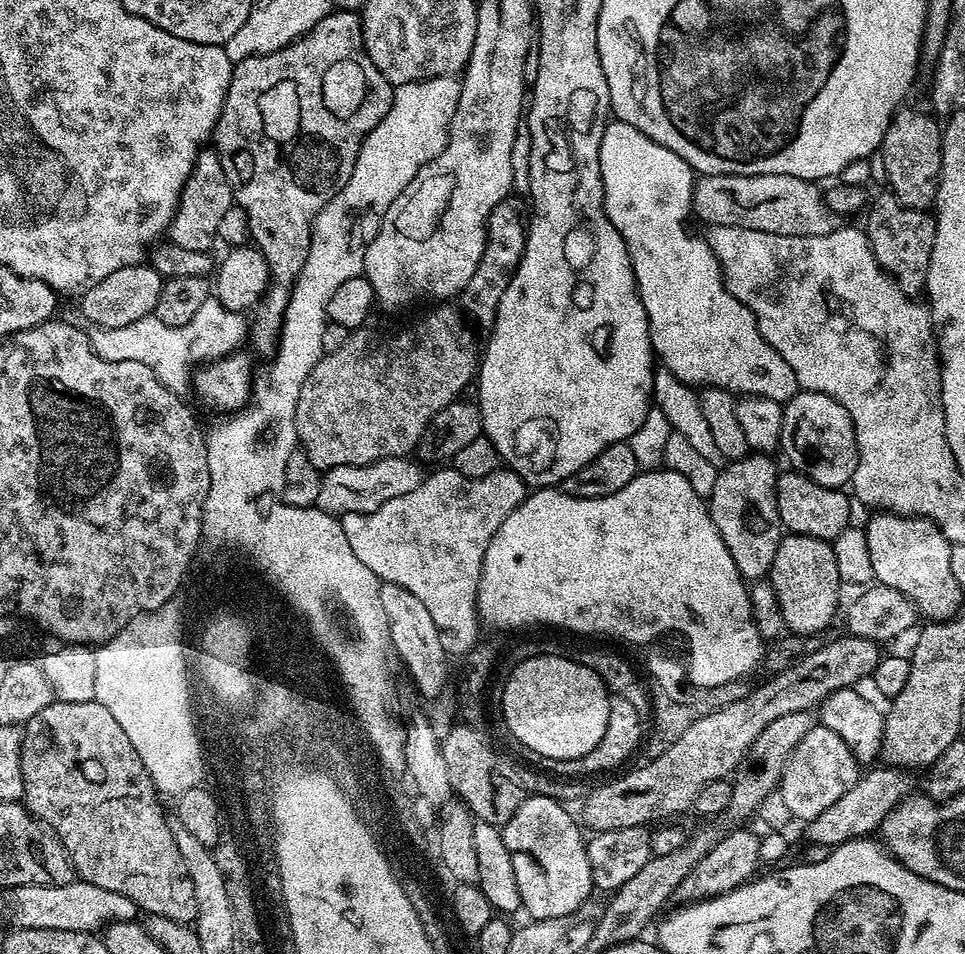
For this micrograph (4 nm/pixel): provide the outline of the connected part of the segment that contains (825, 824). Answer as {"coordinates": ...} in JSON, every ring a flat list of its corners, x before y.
{"coordinates":[[891,766,876,767,869,767,860,779,854,782,854,786,850,786,850,790,846,790,846,794,842,794,842,798,834,802,834,806,828,806,826,810,822,810,822,814,818,814,818,818,807,821,807,843,825,843,833,849,847,840,871,837,879,829,886,814,890,814,890,810,894,810,913,795,911,771]]}

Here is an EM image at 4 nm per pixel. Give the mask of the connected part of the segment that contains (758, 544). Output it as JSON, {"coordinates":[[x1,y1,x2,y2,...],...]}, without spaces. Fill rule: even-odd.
{"coordinates":[[749,454,743,456,741,460,733,460,725,463,723,467,716,473,716,481,714,482,714,490,710,499,707,501,708,513,712,515,714,526,718,530,718,534,722,534,722,542,726,542,726,550,730,550,730,558,734,558,734,566,738,566,738,574,742,574,745,581,760,582,771,573,772,563,774,562,774,554,778,550,782,539,782,525,780,515,778,514,778,502,776,501,776,477,778,475,778,467,772,461,773,457,768,454]]}

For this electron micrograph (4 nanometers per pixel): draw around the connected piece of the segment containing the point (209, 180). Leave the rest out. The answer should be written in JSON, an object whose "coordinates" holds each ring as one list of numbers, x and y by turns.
{"coordinates":[[214,150,201,151,170,225,171,243,183,246,185,250,209,251,213,247,211,244,217,243,218,222,226,215,226,210,230,210,232,203,232,187,226,178,226,170,222,170,220,155]]}

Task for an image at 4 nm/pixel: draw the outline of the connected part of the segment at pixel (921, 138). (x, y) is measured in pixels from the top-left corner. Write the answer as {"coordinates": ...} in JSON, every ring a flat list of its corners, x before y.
{"coordinates":[[901,107,892,117,878,151,885,159,885,178,887,187,892,187,889,188,891,195,896,196,902,206,928,210,936,203,936,191,942,170,944,134,941,121,936,121,939,119,935,115,908,107]]}

